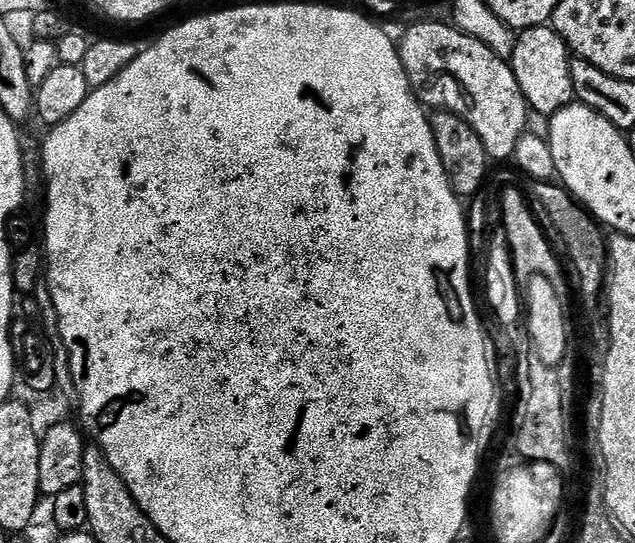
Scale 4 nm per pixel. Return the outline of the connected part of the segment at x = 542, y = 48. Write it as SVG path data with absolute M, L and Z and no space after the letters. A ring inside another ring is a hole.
M539 24L533 28L525 28L516 37L516 46L512 51L511 65L514 70L514 78L518 78L518 86L526 98L529 109L543 118L551 118L558 114L566 106L570 106L576 100L574 90L574 78L572 77L572 61L574 57L568 51L568 43L556 33L555 28L548 24Z

